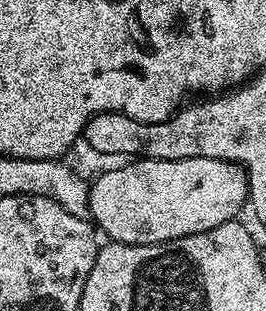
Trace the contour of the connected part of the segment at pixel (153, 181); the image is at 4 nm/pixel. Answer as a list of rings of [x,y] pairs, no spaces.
[[[190,157],[178,161],[137,158],[117,171],[104,171],[88,188],[91,222],[114,243],[165,243],[194,233],[206,233],[223,223],[233,222],[249,202],[248,172],[239,163],[210,157]]]

